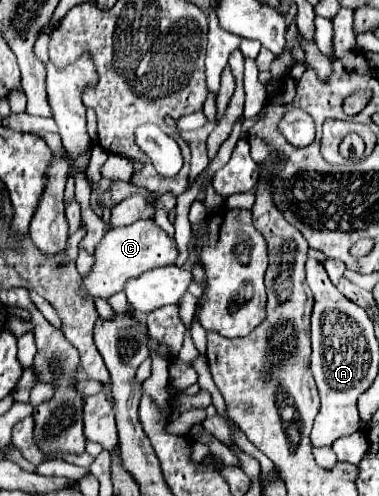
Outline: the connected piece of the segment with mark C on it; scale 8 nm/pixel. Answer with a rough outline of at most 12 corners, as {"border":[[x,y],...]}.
{"border":[[154,221],[116,227],[78,295],[110,299],[130,277],[176,261]]}

